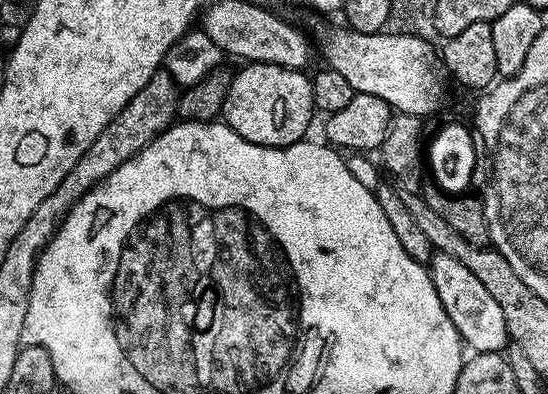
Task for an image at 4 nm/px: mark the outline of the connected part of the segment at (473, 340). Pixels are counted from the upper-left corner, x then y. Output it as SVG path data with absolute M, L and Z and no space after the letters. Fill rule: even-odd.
M435 252L429 261L431 281L437 290L437 298L441 298L441 306L445 306L445 314L449 314L449 322L457 326L457 334L464 345L472 353L502 353L508 347L509 337L505 324L505 313L497 301L489 295L489 290L472 274L457 258L449 258L449 254Z

